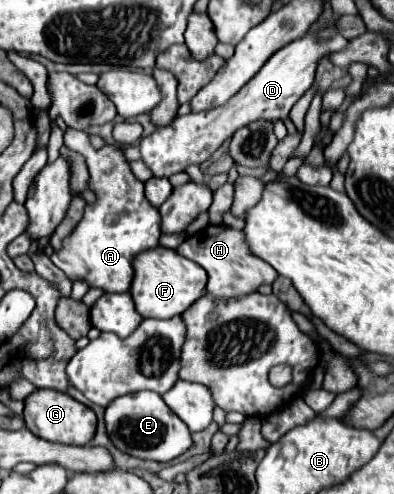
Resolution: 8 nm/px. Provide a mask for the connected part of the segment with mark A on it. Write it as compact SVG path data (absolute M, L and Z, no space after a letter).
M74 128L64 130L64 144L86 158L86 166L90 172L88 188L96 194L96 202L84 208L82 220L62 240L62 248L56 250L50 256L50 260L72 282L86 280L90 288L100 288L104 292L128 292L134 276L132 270L134 256L158 246L160 240L158 208L154 208L146 200L144 184L132 174L122 148L104 144L100 150L94 150L88 142L88 134Z

